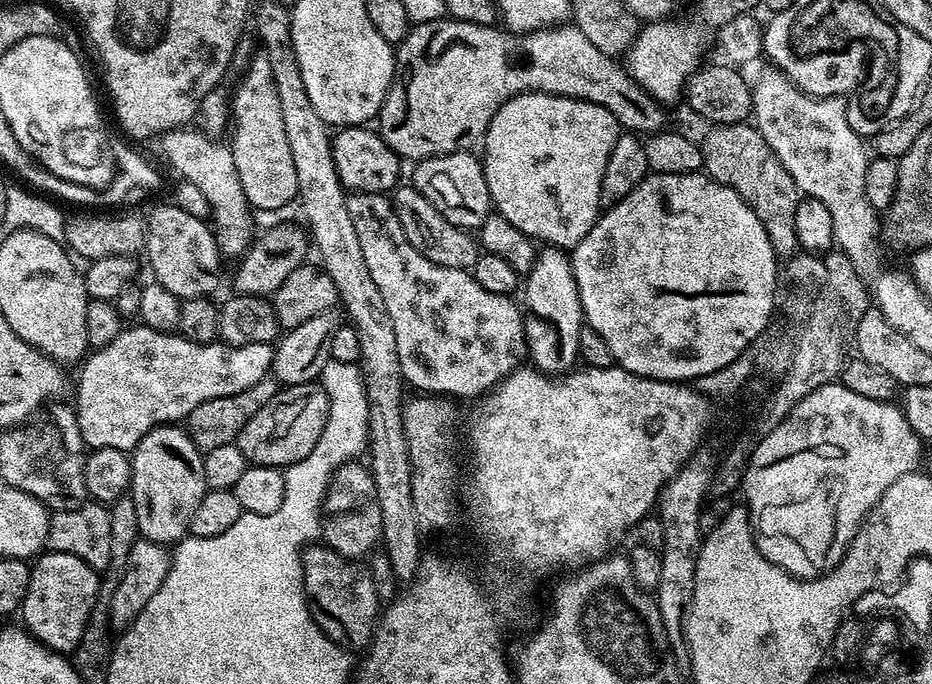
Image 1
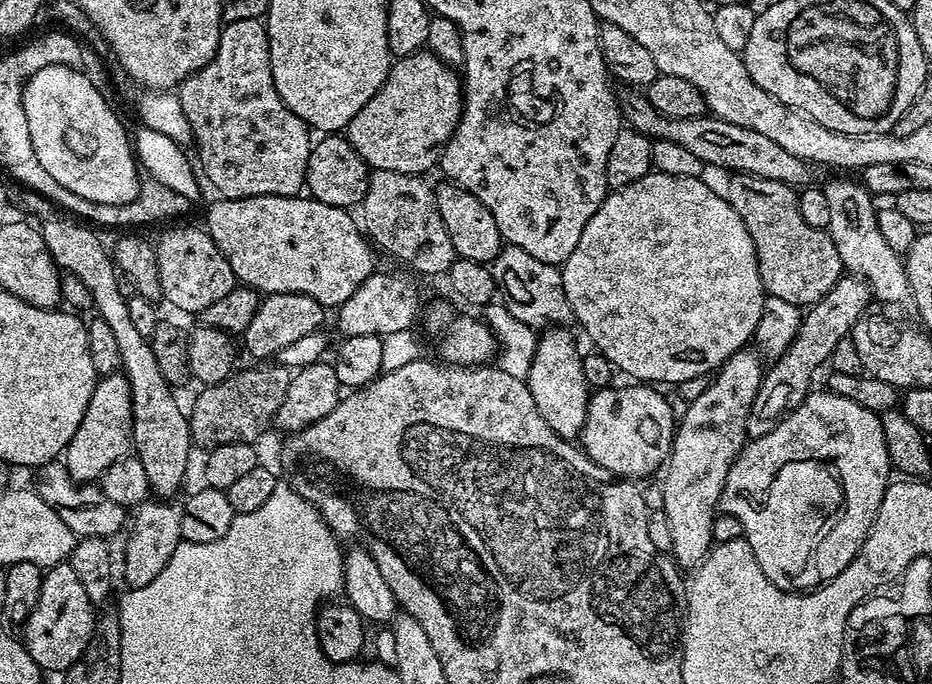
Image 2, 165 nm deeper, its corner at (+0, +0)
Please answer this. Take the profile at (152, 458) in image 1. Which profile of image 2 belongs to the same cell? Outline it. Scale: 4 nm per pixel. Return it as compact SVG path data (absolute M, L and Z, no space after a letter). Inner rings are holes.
M72 218L64 219L68 220L48 220L42 224L44 241L57 268L69 276L82 278L82 286L86 286L92 295L91 307L100 311L97 312L99 319L109 323L114 338L118 338L120 368L132 387L131 447L146 470L149 489L160 498L175 497L172 495L183 486L184 475L188 472L188 455L194 451L185 409L180 409L172 393L175 391L164 379L160 361L152 350L149 337L138 334L130 319L127 299L118 290L121 277L109 251L100 245L99 238L91 232L93 229L87 223Z

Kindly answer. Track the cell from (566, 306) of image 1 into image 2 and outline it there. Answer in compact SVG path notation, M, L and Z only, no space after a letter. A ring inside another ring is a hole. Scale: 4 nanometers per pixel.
M549 326L539 333L526 383L530 394L534 394L538 414L546 418L546 426L550 426L554 434L576 438L584 429L590 389L586 374L582 374L581 349L576 349L576 340L568 331L564 326Z

